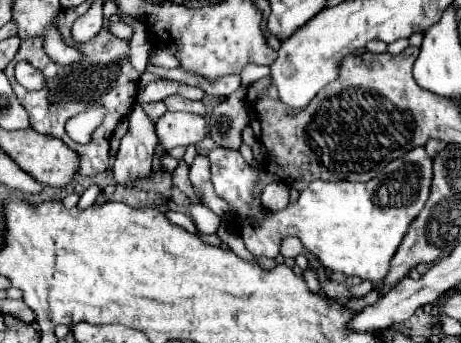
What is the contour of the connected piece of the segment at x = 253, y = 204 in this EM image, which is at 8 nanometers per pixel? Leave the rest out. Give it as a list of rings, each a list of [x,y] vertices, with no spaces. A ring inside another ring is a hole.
[[[418,146],[390,162],[366,184],[314,180],[300,192],[296,204],[288,204],[280,212],[264,212],[260,198],[252,194],[258,170],[254,170],[238,150],[214,148],[208,158],[214,192],[232,206],[236,230],[254,256],[274,258],[280,252],[280,240],[292,234],[332,272],[360,276],[370,282],[382,282],[386,278],[390,260],[406,236],[406,230],[424,208],[432,182],[432,158],[426,154],[424,146]]]

